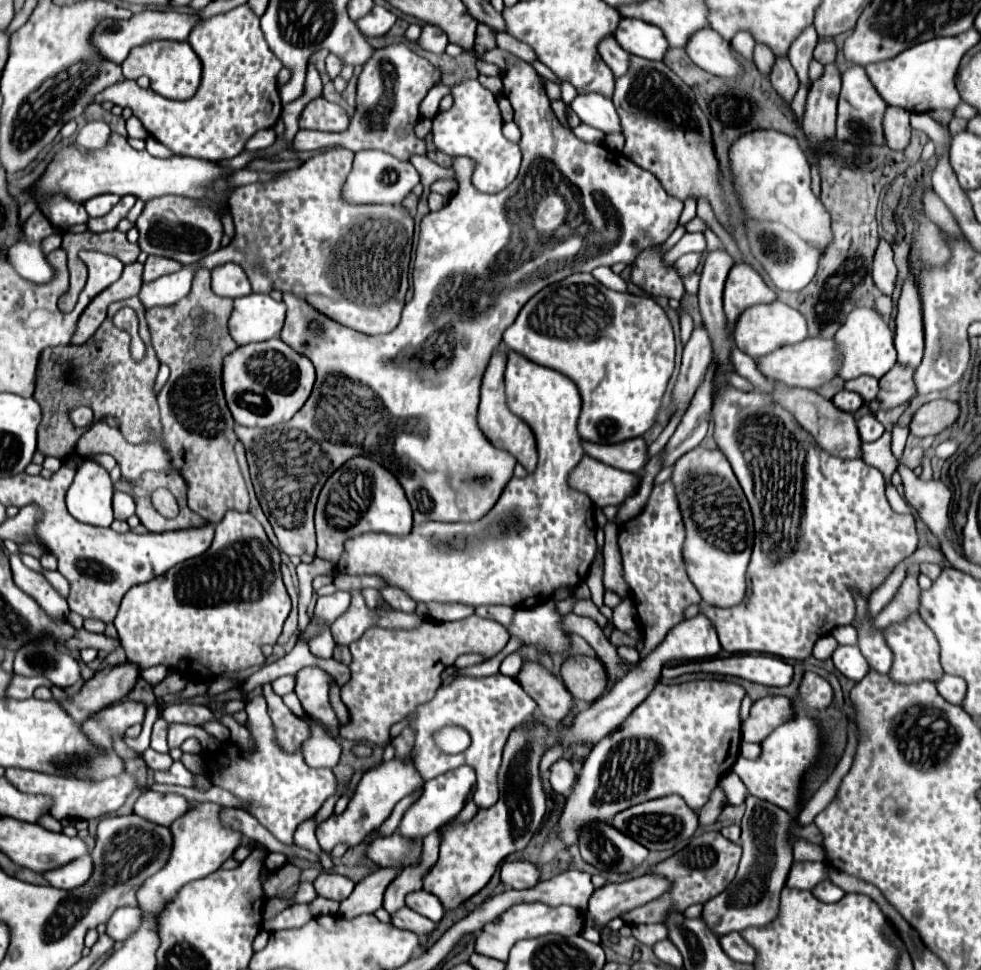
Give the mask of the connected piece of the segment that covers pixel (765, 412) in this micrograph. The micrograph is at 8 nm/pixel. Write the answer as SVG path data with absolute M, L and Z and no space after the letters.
M711 251L701 273L697 297L703 327L709 333L715 359L715 391L711 413L713 437L717 447L731 463L735 477L739 479L751 505L755 521L755 545L747 567L747 577L751 577L747 603L739 603L729 609L709 609L709 605L703 603L701 613L705 613L717 627L721 647L727 653L769 653L791 661L803 661L811 655L817 639L829 635L835 627L849 625L853 621L853 591L867 599L887 579L893 567L917 549L915 519L911 515L899 515L891 509L879 469L861 459L843 461L827 455L815 445L813 437L795 421L789 411L785 411L781 405L775 405L771 395L759 391L743 393L727 383L725 375L735 371L731 363L733 339L723 311L723 285L731 265L733 259L727 255L727 251Z

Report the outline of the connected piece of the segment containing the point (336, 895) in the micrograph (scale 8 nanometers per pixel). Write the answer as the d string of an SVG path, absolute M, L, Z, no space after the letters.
M321 873L315 881L315 891L317 895L321 897L327 897L327 899L335 899L335 901L343 901L351 895L355 883L343 875L337 875L337 873Z

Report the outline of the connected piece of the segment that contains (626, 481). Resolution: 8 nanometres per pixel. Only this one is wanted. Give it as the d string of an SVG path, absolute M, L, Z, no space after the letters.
M583 455L583 459L571 469L567 483L569 487L575 487L577 491L589 495L597 507L617 507L633 493L637 487L637 477L633 473L623 473L611 465L603 465L589 455Z

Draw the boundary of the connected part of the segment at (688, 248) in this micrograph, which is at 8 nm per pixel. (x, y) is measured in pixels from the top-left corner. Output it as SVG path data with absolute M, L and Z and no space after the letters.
M685 233L683 239L677 243L677 247L673 247L667 255L665 255L665 261L677 261L681 255L685 253L691 253L691 251L697 251L697 253L703 253L705 251L705 235L703 233Z

